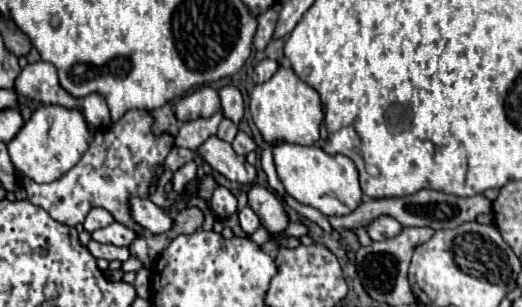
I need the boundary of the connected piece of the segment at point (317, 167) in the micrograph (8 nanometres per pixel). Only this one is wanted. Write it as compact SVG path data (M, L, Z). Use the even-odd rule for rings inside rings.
M277 144L273 146L273 160L279 180L285 192L301 204L317 208L325 216L345 216L357 210L363 202L363 190L359 186L359 174L355 162L343 154L325 154L319 146L297 146L297 144Z

